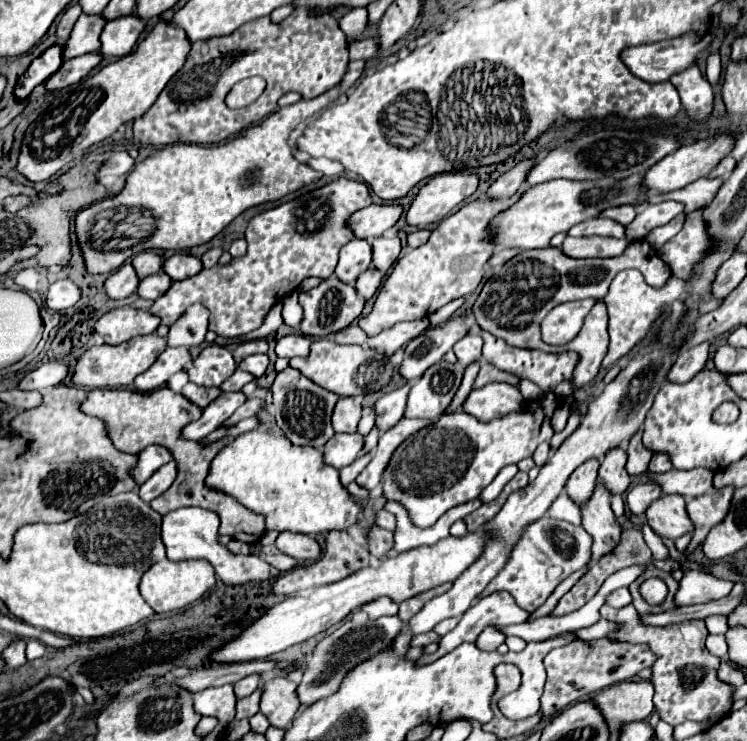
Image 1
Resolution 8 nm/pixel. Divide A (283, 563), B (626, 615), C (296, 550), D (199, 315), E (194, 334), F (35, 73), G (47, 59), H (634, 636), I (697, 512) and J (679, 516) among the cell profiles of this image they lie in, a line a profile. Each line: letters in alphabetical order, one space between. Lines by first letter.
A
B H
C
D E
F G
I
J

